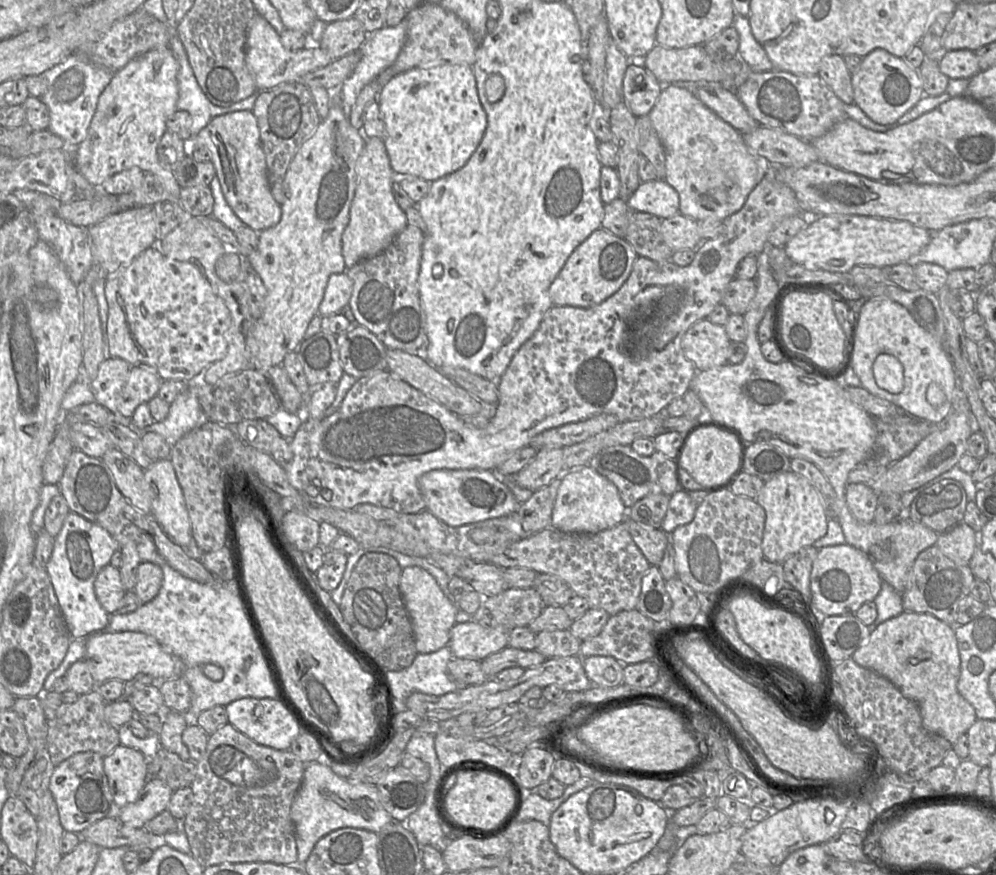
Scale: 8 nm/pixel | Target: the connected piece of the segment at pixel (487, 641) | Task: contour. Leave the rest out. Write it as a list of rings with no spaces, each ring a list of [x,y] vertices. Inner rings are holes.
[[[473,620],[456,623],[448,646],[453,658],[482,661],[508,646],[510,630],[503,625],[484,627]]]

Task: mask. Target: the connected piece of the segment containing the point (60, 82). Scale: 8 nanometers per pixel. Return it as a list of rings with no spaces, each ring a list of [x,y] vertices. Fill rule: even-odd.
[[[73,54],[41,74],[45,78],[47,89],[40,99],[50,113],[50,123],[46,130],[62,138],[66,143],[66,149],[76,148],[86,138],[99,97],[114,74],[81,54]]]

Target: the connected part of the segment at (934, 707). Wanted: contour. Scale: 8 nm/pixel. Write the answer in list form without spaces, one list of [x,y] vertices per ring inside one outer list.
[[[904,611],[872,630],[869,638],[851,657],[859,666],[871,669],[892,682],[905,698],[916,704],[923,727],[942,736],[952,745],[956,744],[958,738],[977,720],[973,706],[957,690],[960,655],[954,627],[928,613]]]

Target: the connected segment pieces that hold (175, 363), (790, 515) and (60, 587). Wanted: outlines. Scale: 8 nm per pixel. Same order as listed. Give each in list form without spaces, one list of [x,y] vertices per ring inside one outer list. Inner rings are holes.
[[[157,245],[146,249],[116,274],[107,276],[105,296],[108,303],[107,335],[109,340],[109,356],[120,358],[132,367],[146,367],[155,372],[163,381],[181,380],[189,384],[194,384],[199,381],[199,374],[202,370],[214,362],[223,359],[227,353],[226,331],[231,325],[231,317],[224,301],[214,292],[210,282],[197,265],[167,257]]]
[[[791,470],[766,481],[755,500],[766,514],[762,552],[763,557],[770,562],[783,563],[800,549],[812,546],[827,533],[828,517],[818,491],[805,478]]]
[[[72,511],[68,513],[60,532],[54,538],[54,547],[46,571],[72,639],[86,639],[107,628],[111,615],[98,601],[94,582],[118,549],[119,544],[105,528]]]

